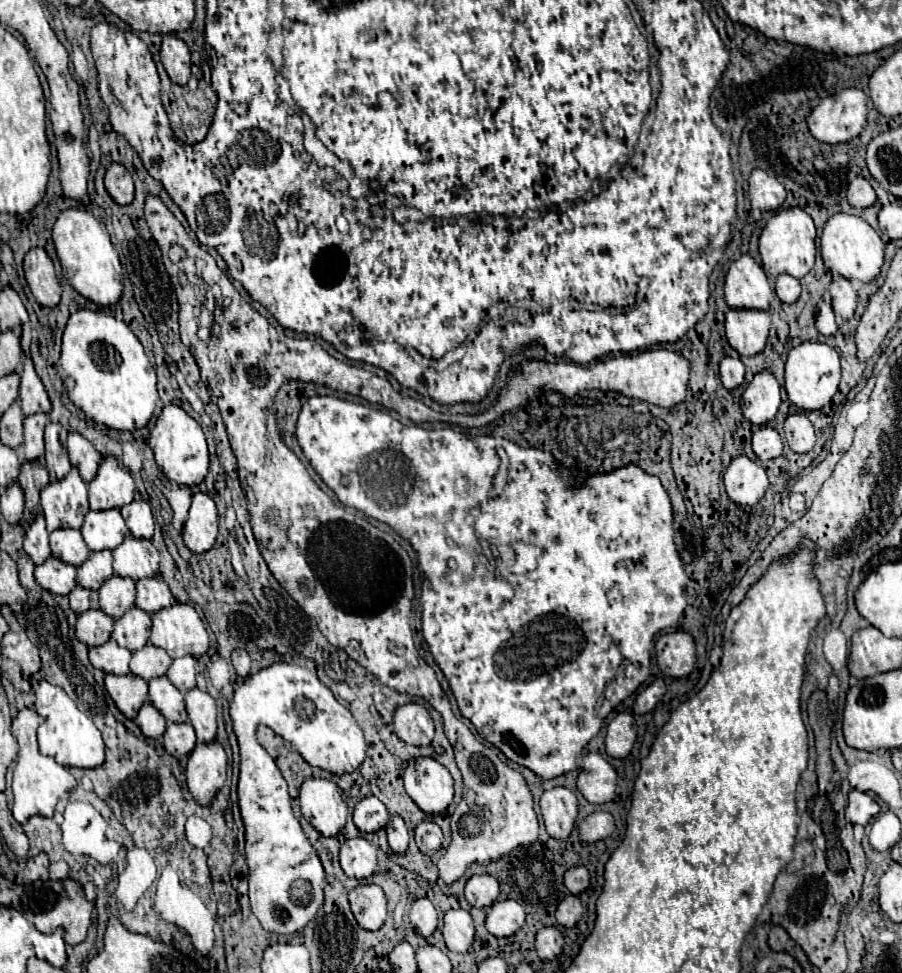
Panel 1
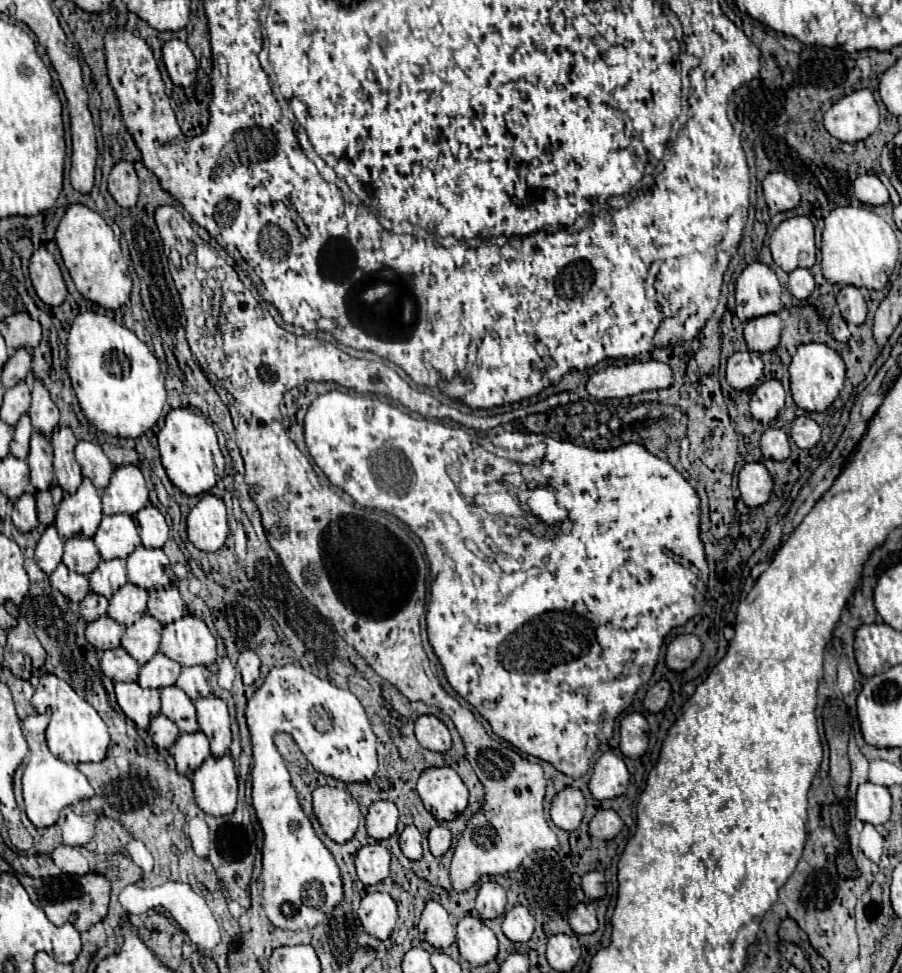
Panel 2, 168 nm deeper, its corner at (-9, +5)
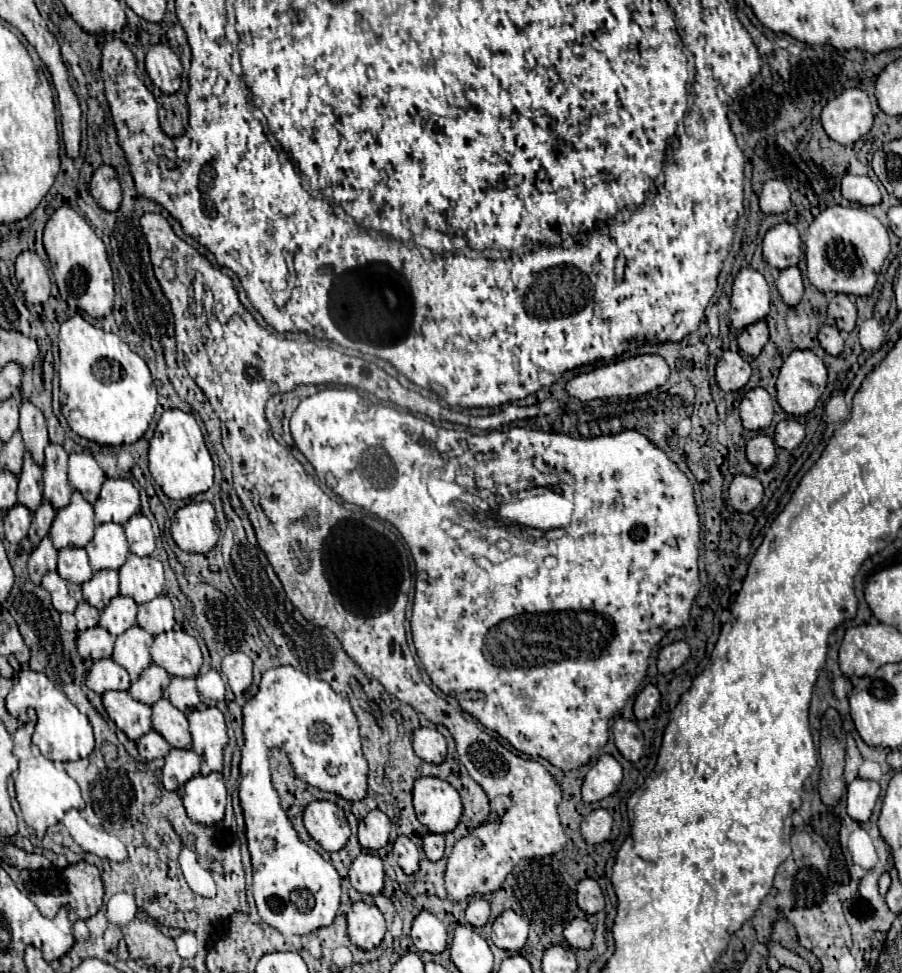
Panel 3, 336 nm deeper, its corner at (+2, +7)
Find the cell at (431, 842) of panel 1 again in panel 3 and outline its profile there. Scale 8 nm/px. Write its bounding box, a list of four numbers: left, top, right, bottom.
[424,833,444,861]

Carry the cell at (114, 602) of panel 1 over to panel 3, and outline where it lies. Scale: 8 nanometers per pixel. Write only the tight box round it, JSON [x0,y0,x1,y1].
[100,595,138,637]

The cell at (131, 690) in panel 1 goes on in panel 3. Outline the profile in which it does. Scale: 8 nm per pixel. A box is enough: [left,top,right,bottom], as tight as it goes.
[102,691,152,741]

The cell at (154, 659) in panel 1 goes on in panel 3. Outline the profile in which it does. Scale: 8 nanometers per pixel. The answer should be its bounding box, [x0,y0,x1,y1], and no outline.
[130,665,170,705]

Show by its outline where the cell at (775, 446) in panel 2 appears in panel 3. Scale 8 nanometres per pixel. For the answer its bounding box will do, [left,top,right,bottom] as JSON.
[746,435,776,469]

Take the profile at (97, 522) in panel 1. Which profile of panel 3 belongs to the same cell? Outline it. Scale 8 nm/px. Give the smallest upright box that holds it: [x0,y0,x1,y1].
[86,523,130,571]

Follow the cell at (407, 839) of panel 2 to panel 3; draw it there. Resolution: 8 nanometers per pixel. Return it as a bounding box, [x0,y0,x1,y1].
[392,835,420,875]

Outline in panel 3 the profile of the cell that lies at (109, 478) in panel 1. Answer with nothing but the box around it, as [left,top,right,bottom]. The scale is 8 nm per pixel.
[94,479,140,525]

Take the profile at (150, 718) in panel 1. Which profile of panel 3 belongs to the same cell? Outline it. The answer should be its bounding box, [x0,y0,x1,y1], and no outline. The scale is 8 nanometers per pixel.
[136,731,170,761]

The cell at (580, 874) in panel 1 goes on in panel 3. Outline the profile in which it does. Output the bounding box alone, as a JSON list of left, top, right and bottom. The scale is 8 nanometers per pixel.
[576,879,604,915]

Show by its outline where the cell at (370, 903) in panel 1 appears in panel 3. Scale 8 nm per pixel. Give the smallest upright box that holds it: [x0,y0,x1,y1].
[348,901,386,951]

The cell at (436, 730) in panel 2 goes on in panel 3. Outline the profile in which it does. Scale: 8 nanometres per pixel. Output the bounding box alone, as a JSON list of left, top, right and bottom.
[412,727,446,763]

